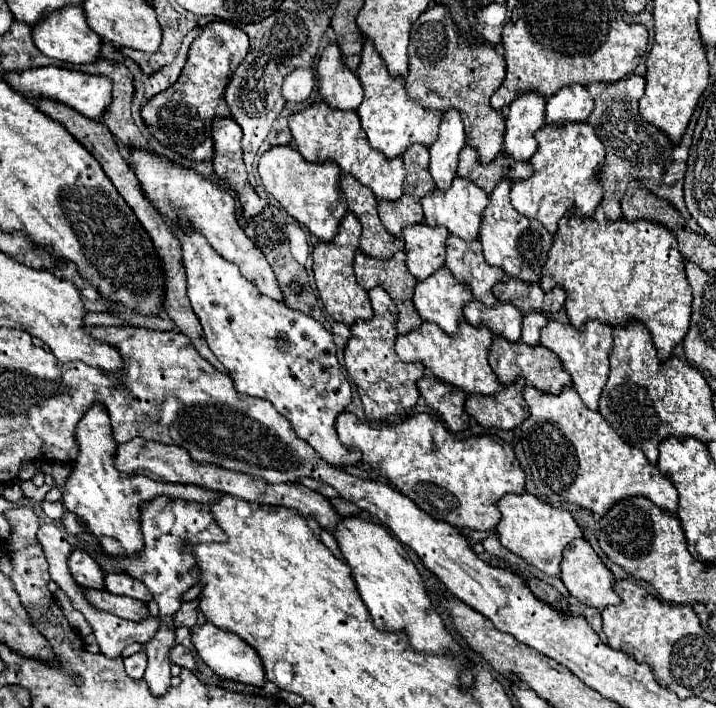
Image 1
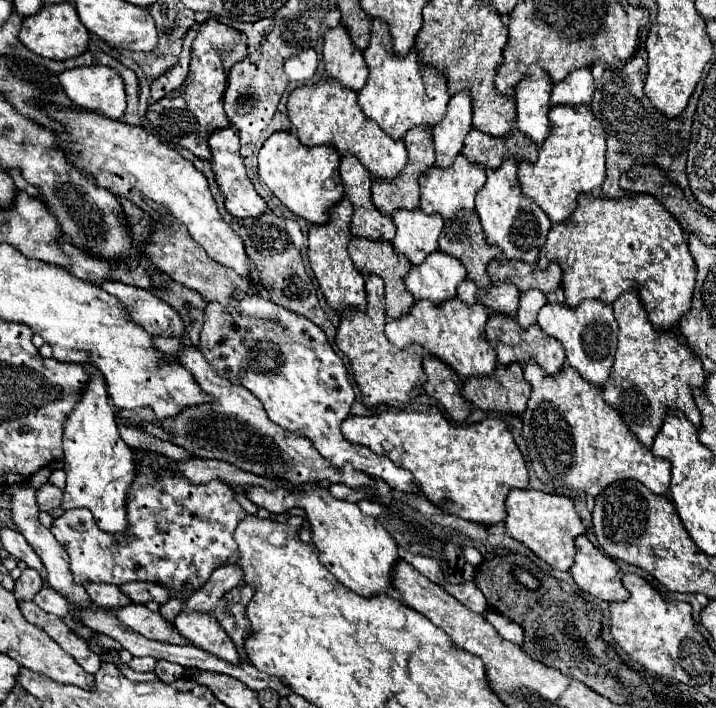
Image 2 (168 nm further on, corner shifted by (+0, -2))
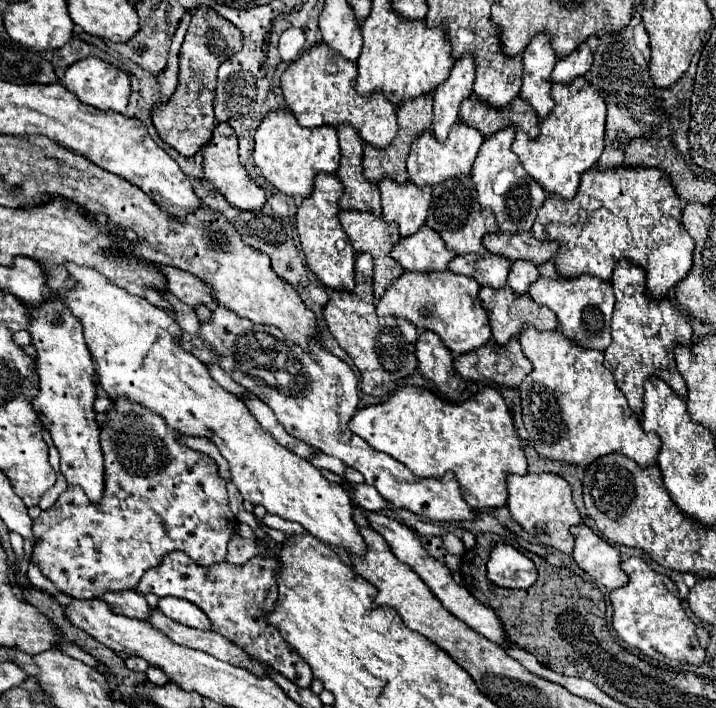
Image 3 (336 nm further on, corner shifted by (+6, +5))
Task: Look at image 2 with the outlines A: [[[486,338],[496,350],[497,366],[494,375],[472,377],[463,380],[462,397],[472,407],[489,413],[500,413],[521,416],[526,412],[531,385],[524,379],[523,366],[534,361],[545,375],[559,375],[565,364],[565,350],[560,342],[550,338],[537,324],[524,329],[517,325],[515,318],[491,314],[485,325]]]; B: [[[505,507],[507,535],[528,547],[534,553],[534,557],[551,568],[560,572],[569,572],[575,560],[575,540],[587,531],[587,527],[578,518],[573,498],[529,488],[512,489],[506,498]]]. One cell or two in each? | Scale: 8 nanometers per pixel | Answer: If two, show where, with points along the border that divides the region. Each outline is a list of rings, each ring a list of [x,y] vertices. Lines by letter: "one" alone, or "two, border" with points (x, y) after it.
A: two, border (497, 364), (506, 365), (518, 362), (523, 365)
B: one

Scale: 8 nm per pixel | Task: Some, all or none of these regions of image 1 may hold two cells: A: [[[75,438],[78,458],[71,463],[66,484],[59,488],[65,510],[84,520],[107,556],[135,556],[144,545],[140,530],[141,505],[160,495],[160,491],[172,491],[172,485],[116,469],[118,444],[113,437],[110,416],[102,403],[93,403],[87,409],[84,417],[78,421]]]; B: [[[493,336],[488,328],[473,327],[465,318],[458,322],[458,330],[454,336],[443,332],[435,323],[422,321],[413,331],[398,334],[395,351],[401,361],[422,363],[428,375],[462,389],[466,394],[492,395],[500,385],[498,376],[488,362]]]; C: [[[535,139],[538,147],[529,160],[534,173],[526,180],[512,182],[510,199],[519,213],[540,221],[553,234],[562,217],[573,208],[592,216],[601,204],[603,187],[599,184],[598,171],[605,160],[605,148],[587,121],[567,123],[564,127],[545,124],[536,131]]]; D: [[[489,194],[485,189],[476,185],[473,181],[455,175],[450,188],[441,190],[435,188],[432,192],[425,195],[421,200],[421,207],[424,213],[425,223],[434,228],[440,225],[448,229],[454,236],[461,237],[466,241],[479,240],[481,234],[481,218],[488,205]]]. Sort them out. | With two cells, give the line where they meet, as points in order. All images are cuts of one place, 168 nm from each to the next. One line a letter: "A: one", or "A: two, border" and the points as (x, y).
A: one
B: one
C: one
D: one

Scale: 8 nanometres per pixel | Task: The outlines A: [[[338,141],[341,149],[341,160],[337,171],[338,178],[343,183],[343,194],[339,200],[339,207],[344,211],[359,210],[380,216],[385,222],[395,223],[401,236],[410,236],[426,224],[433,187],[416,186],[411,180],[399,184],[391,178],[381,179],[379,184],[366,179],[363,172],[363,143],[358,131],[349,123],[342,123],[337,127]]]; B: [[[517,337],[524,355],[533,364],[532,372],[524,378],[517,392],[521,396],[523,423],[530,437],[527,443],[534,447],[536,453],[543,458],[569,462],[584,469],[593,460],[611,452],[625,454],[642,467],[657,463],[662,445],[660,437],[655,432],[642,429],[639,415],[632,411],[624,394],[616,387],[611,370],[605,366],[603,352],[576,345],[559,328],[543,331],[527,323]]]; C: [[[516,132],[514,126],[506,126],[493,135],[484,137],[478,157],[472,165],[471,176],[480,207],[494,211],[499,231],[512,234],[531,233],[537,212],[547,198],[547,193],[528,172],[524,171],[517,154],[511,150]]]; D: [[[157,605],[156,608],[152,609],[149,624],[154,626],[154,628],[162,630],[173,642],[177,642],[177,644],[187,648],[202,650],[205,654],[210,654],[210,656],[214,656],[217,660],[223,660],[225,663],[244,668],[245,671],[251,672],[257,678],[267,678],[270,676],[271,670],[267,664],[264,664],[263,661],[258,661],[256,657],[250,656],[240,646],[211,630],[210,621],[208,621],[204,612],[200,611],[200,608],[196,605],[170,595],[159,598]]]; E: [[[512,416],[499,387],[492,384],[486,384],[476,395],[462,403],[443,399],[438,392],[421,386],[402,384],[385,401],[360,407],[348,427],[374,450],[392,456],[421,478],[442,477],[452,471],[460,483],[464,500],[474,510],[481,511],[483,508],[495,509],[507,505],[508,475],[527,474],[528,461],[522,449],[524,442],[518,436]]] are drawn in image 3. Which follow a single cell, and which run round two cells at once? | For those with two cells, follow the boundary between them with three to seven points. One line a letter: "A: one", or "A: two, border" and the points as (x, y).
A: two, border (378, 185), (380, 201), (381, 217)
B: one
C: one
D: two, border (156, 607), (177, 622), (199, 629), (210, 630)
E: one

